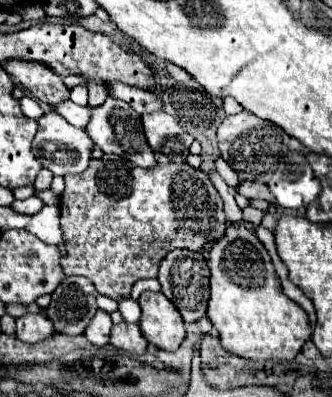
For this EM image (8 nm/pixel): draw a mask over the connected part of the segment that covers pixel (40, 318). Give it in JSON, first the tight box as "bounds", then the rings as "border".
{"bounds":[16,314,54,344],"border":[[[24,314],[20,318],[16,318],[16,336],[22,342],[28,344],[36,344],[42,342],[44,338],[48,338],[54,332],[50,320],[44,314]]]}

